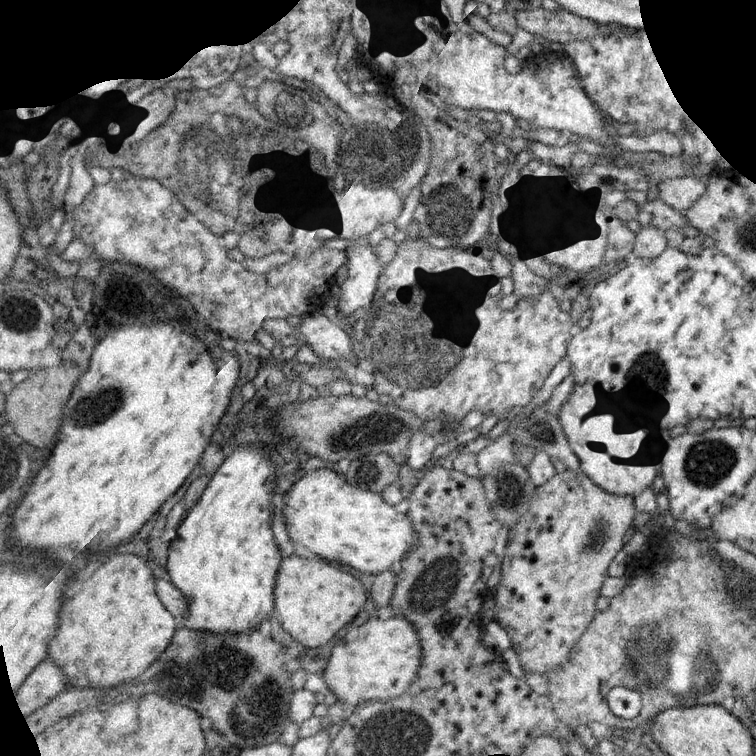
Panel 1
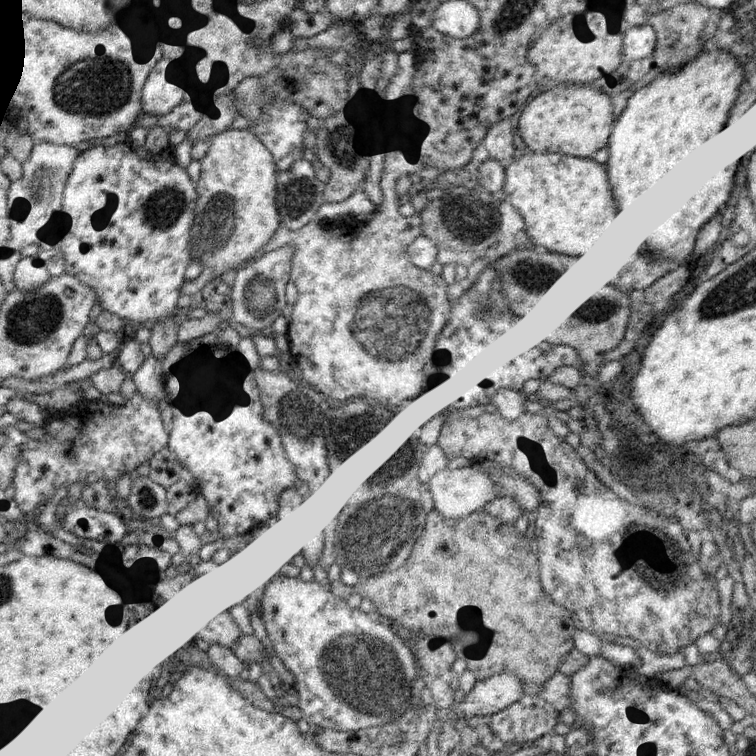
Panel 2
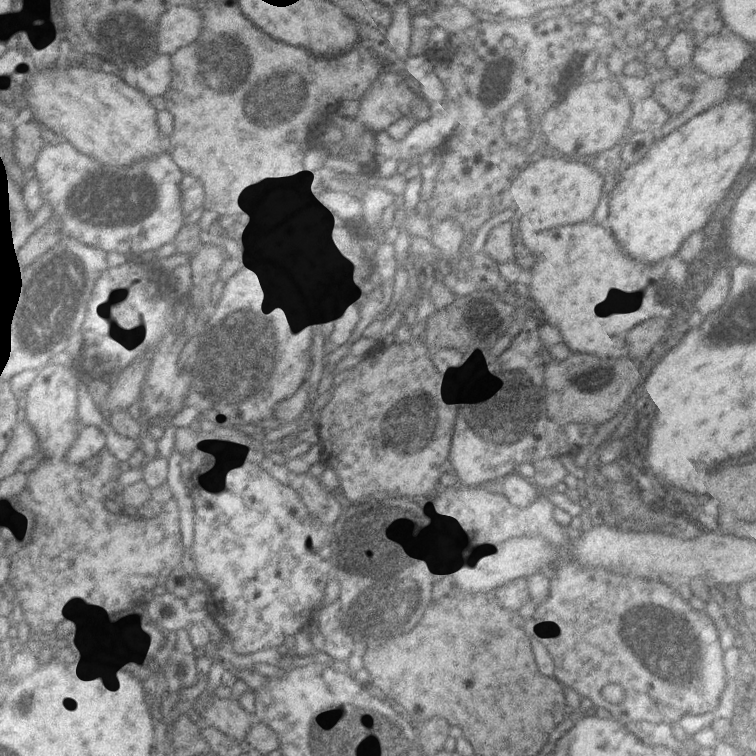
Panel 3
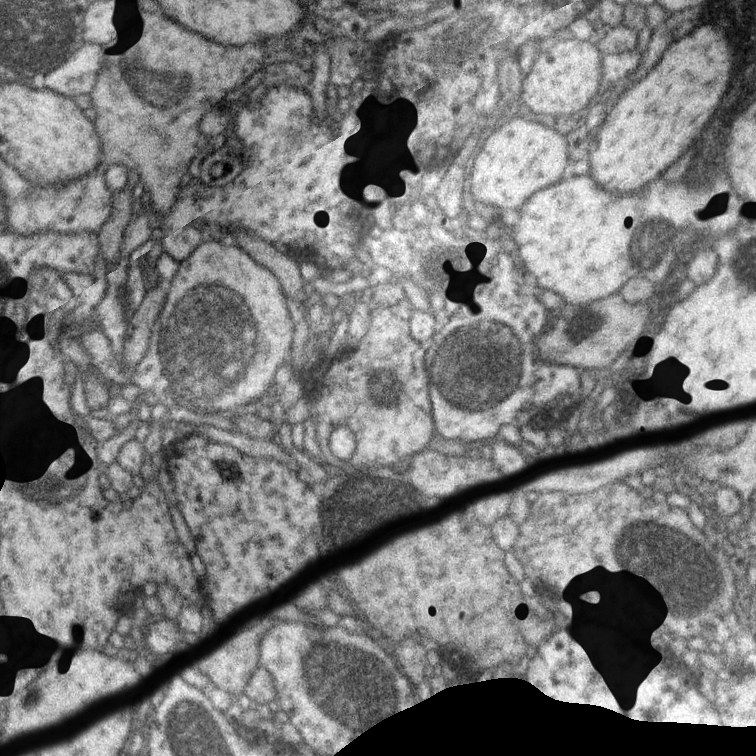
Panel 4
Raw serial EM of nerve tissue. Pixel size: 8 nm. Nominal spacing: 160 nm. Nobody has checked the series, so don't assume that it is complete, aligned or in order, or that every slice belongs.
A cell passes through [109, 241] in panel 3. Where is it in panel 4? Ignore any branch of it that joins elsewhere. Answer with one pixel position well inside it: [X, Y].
[86, 205]

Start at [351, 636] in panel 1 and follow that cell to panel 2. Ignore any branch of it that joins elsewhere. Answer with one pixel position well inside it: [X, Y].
[580, 48]

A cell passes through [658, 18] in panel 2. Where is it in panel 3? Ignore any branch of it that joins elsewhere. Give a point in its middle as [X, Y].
[676, 94]

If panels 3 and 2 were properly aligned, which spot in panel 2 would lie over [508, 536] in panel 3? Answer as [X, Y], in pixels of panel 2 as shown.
[505, 453]

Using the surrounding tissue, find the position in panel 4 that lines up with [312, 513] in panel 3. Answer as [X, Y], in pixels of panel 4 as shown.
[297, 492]

